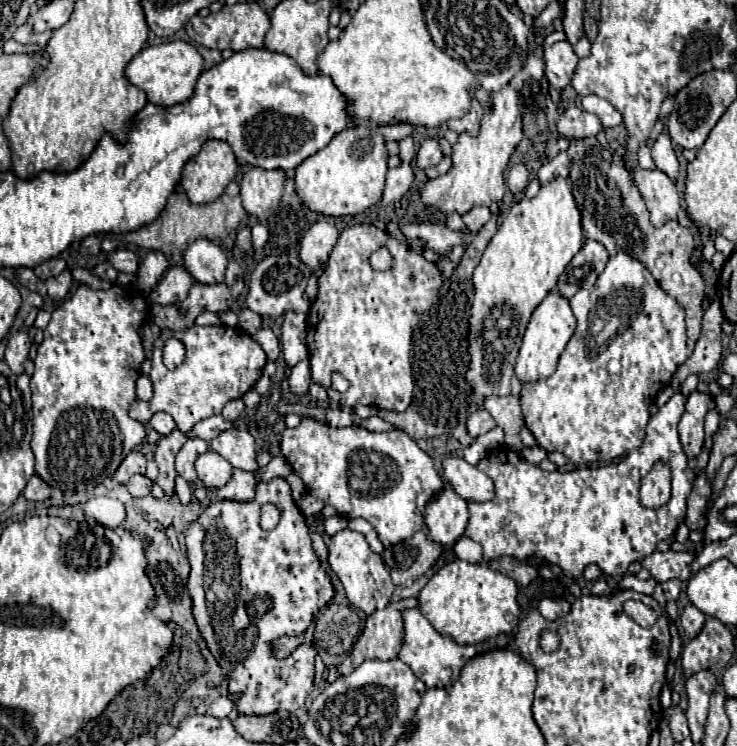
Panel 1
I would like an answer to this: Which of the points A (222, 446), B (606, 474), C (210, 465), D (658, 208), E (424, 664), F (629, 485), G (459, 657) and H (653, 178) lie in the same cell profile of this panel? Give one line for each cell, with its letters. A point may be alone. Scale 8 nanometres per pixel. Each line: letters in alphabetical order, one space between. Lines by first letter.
A
B F
C
D H
E G

